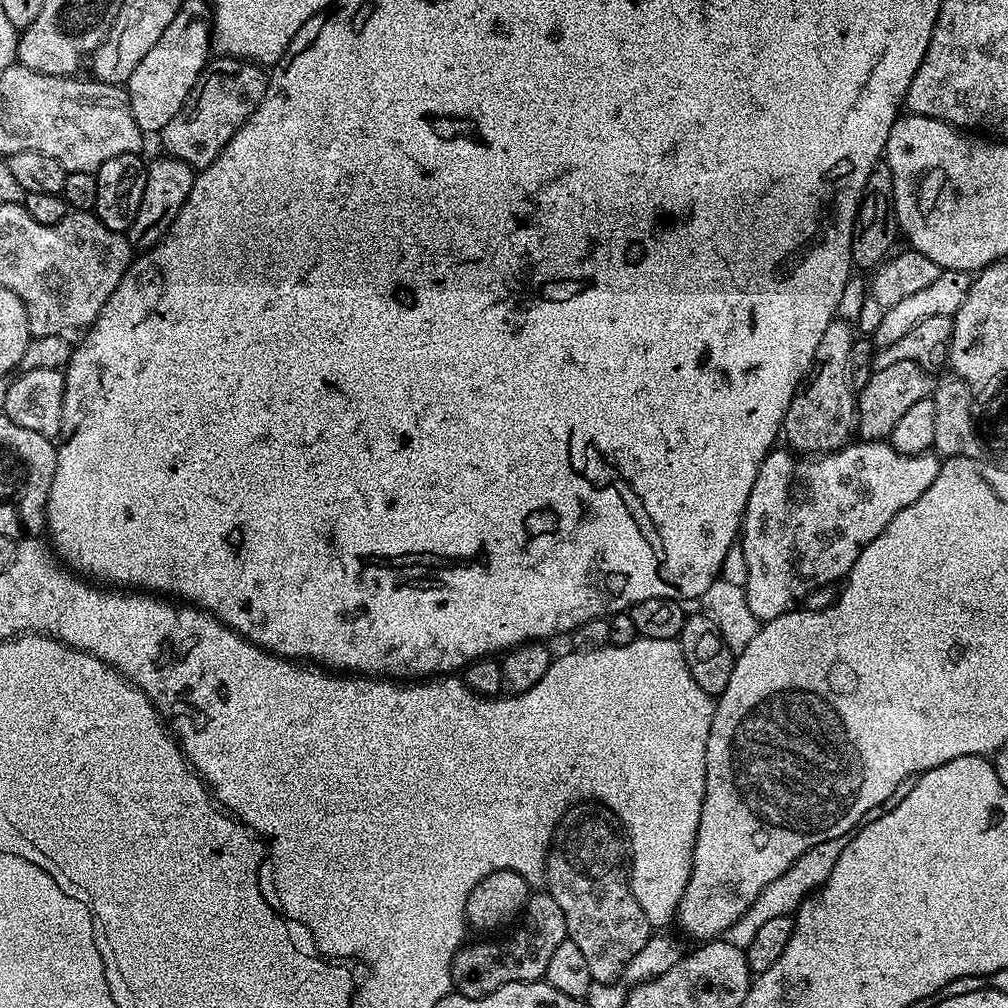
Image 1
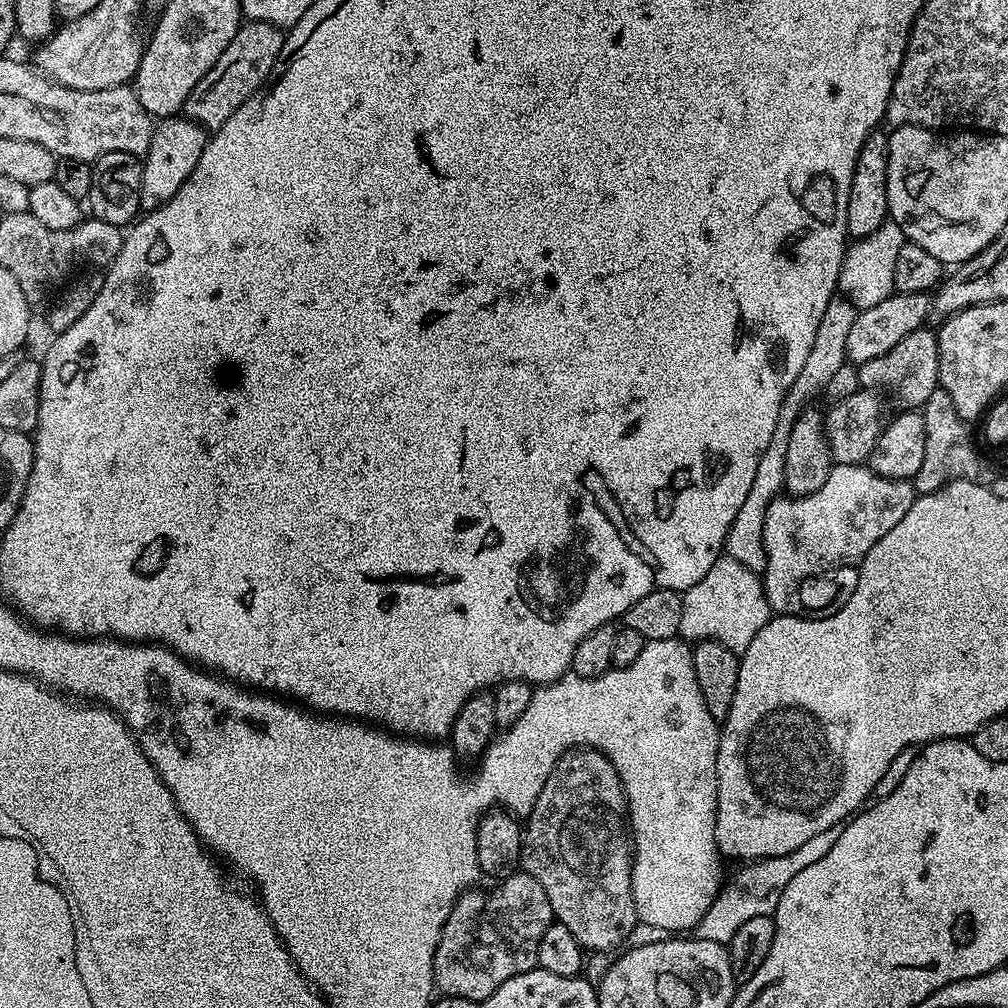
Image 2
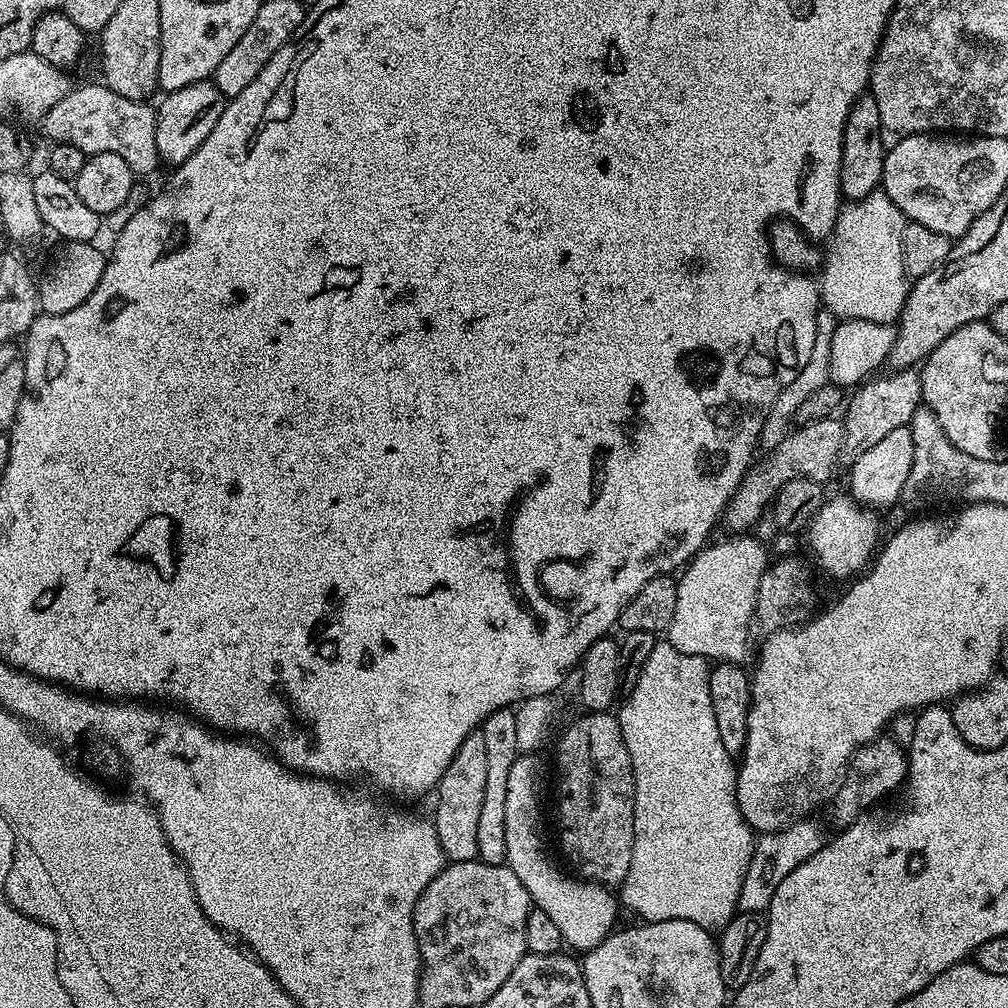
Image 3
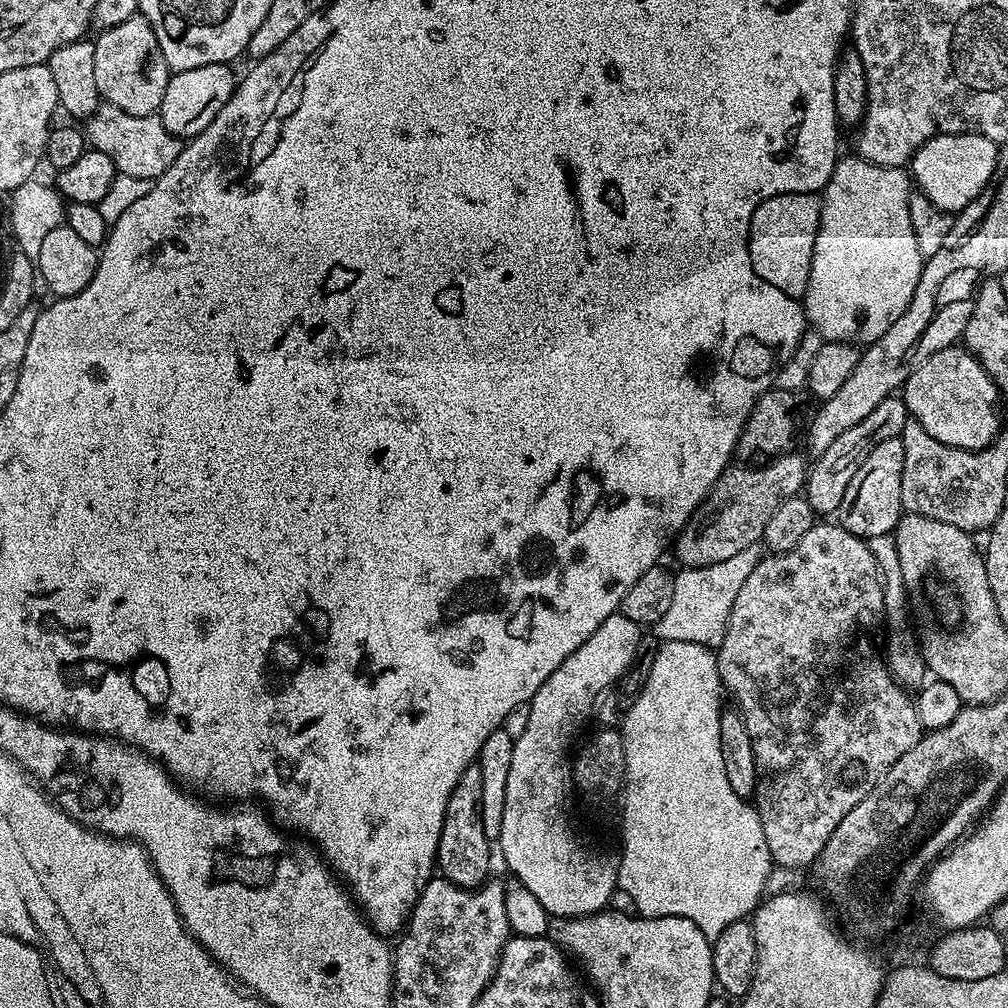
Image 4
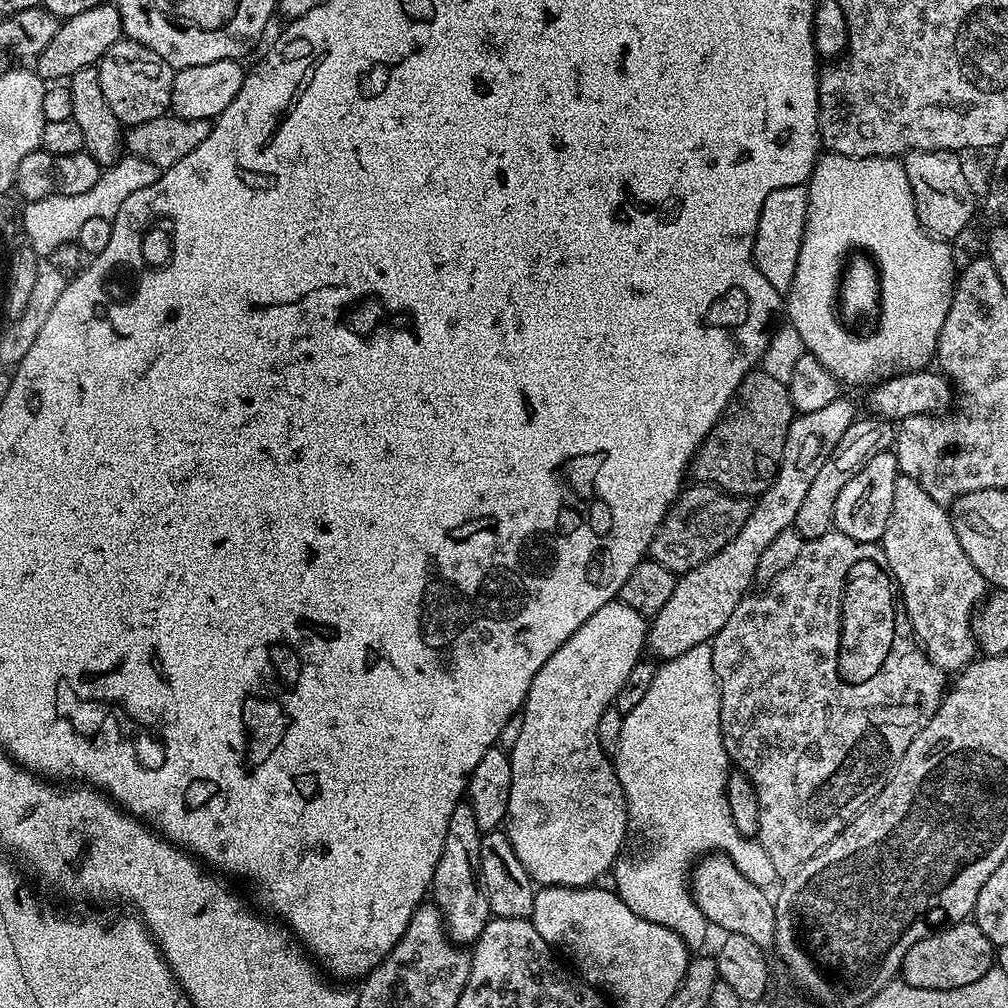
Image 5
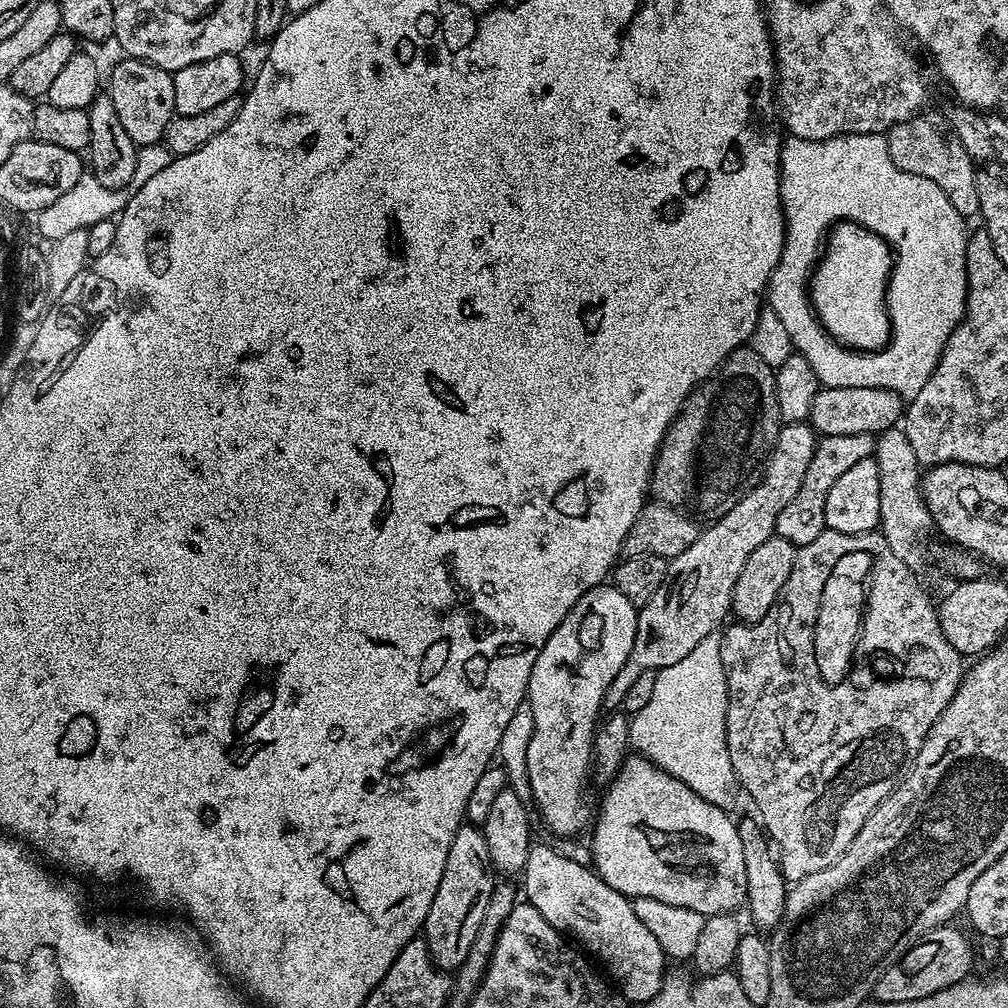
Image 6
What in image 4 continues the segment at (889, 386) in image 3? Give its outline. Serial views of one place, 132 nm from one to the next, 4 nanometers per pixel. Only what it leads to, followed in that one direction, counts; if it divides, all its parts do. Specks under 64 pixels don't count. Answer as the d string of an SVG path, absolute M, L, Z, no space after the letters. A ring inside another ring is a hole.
M896 394L887 396L885 400L878 402L878 406L874 406L874 410L870 410L870 414L866 414L866 418L862 418L862 422L858 422L858 426L850 426L846 434L840 435L830 445L830 450L826 450L826 454L815 457L816 465L813 468L811 465L802 492L816 511L817 517L828 518L831 517L828 516L831 512L832 515L839 513L842 498L846 495L846 486L850 486L850 478L858 474L858 466L866 462L866 454L870 454L870 450L874 450L878 442L900 436L909 419L908 408L903 399Z

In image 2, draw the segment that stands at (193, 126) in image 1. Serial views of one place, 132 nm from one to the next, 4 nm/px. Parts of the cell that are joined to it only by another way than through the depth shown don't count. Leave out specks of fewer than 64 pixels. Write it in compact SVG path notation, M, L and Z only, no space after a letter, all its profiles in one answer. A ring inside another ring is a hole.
M248 20L241 23L234 34L230 46L222 50L222 58L210 66L208 73L190 90L190 98L186 98L182 109L183 115L199 124L205 130L215 130L249 100L254 93L268 83L273 66L280 61L280 51L284 45L285 33L275 24Z

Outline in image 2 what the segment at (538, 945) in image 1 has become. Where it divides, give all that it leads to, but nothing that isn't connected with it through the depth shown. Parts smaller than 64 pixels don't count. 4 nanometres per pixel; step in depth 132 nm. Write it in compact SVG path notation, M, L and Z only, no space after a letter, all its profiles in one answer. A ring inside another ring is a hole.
M523 870L513 871L511 876L503 877L493 888L473 886L465 890L450 910L450 918L446 918L444 928L438 938L438 946L434 950L434 970L432 983L440 988L445 997L458 1000L485 1000L502 986L502 982L510 982L523 972L537 967L538 942L546 932L546 926L554 922L550 898L546 898L546 890L542 890L538 878Z

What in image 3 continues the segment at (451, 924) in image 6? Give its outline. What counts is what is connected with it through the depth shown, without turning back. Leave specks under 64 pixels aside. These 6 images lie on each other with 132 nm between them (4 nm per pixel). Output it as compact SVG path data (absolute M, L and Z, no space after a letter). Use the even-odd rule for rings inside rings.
M479 730L471 732L458 748L458 754L442 774L434 789L436 816L434 823L438 842L449 861L474 860L478 857L478 817L482 811L482 797L486 790L486 741Z

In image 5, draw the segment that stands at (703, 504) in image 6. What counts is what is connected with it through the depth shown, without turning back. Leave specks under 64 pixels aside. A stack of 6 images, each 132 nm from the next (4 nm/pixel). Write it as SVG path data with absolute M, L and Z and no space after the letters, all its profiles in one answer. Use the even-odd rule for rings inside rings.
M753 370L746 374L746 378L742 378L742 382L738 386L738 390L732 395L732 403L729 404L727 412L720 417L720 421L710 430L710 434L702 443L700 443L699 450L696 451L695 456L692 457L690 465L691 475L696 475L695 479L701 484L710 484L714 488L720 488L724 492L729 492L731 496L743 496L745 498L759 498L765 490L772 485L776 472L780 469L780 459L782 458L782 450L786 446L786 434L788 433L788 427L792 421L794 415L794 409L790 402L790 394L788 393L788 385L778 382L775 378L770 378L769 374L766 374L762 370Z

